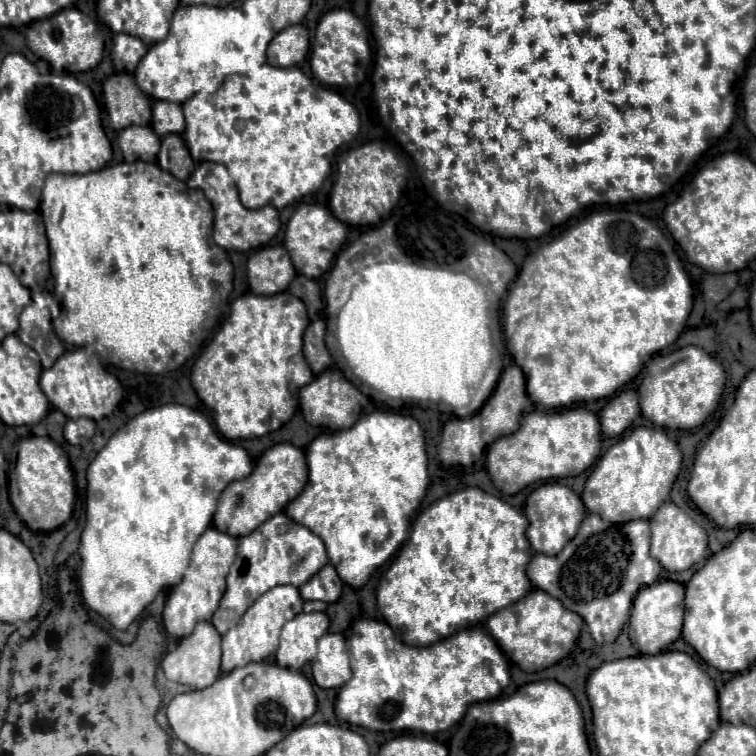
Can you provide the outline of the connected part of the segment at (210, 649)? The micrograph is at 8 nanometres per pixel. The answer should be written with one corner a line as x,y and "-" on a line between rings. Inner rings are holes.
202,622
194,628
194,632
184,638
178,648
174,652
168,652
162,660
162,670
166,674
168,680
172,682
180,682
192,688
208,688
216,682
216,678
220,676
220,634
216,632
216,628
212,626
212,622

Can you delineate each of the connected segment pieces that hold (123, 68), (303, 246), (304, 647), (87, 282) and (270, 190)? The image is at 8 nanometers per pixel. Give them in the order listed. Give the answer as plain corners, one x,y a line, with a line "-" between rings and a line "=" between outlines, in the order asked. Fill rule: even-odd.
116,34
114,48
112,48
112,60
116,66
116,72
128,72
132,74
138,66
138,60
146,54
146,46
142,40
128,36
128,34
=
300,204
286,226
284,238
284,246
290,252
296,272
304,274
306,278
320,278
326,274
340,246
346,242
346,232
348,226
336,220
328,208
322,208
318,204
=
324,612
298,614
294,622
288,622
280,634
280,648
276,660
284,668
300,670
314,660
318,652
318,638
328,632
328,616
=
122,162
116,166
106,166
98,172
88,172
88,174
54,174
48,176
44,192
42,192
42,204
40,212
46,224
46,234
50,240
50,266
52,266
52,276
54,276
54,294
60,298
60,305
52,294
46,291
35,292
31,296
36,308
48,308
50,310
50,320
54,320
54,330
60,338
74,346
84,346
90,350
96,350
100,360
104,364
120,366
132,372
142,372
142,374
162,374
180,368
212,334
212,330
220,324
220,316
226,312
228,296
232,292
232,280
234,280
234,268
228,258
216,258
216,252
224,252
212,242
212,222
214,222
214,212
212,204
206,200
202,190
190,190
186,182
174,178
170,172
162,172
158,164
152,162
=
270,64
252,66
246,74
232,74
224,86
210,96
196,94
182,104
186,116
184,140
196,162
224,164
236,182
246,208
272,204
282,210
296,198
316,192
332,172
332,156
344,142
354,140
360,130
356,108
338,92
310,80
298,66
274,68

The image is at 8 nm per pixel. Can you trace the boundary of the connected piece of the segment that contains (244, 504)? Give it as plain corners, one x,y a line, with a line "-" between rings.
288,442
276,444
262,454
262,458
258,460
250,476
228,484
228,488
222,492
218,502
218,508
214,514
214,526
220,532
226,532
236,538
246,536
254,532
270,516
282,512
286,504
302,492
306,482
308,482
308,472
306,472
304,452

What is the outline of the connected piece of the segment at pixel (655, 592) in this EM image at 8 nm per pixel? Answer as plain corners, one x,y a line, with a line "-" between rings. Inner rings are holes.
660,580
652,586
644,586
632,606
630,614
630,640
640,654
658,654
668,648
682,634
684,620
684,586
672,580

